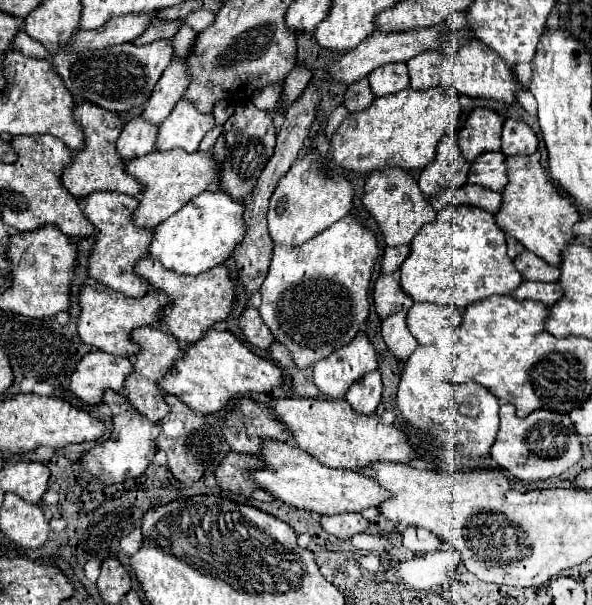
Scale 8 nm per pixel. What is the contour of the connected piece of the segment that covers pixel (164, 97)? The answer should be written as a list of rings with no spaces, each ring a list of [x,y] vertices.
[[[173,58],[173,62],[165,68],[157,86],[153,88],[153,94],[149,96],[141,116],[147,122],[161,124],[171,114],[175,104],[181,100],[187,84],[189,84],[189,74],[185,64],[179,58]]]

